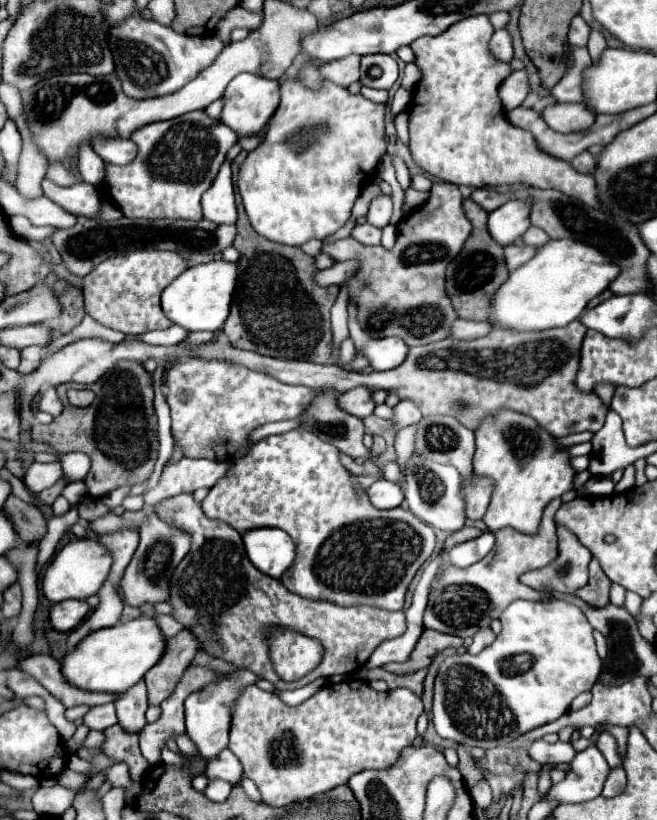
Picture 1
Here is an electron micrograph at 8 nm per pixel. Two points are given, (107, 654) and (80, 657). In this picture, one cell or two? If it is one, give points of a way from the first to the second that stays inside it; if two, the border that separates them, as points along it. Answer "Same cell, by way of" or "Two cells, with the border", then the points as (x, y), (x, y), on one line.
Same cell, by way of (97, 662)

